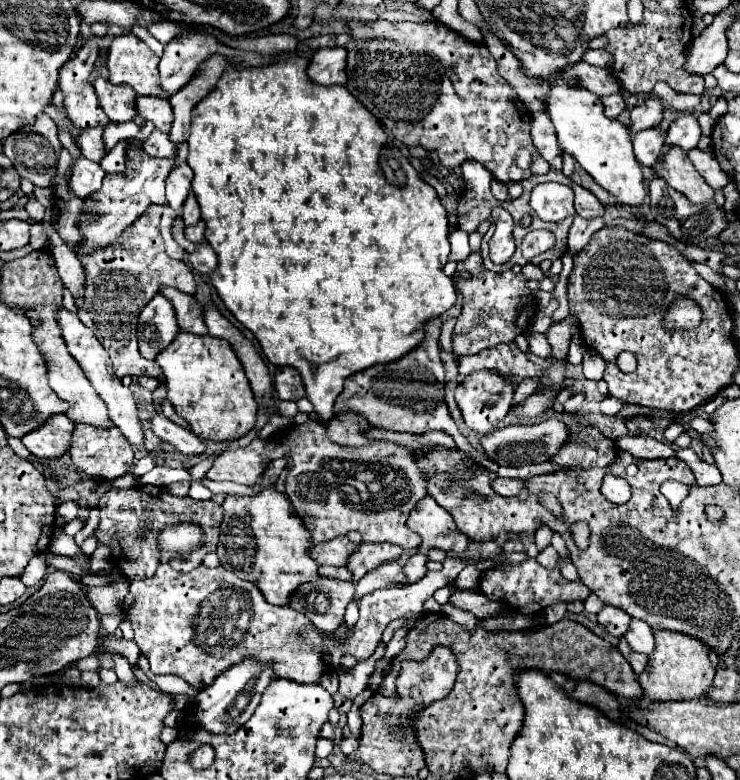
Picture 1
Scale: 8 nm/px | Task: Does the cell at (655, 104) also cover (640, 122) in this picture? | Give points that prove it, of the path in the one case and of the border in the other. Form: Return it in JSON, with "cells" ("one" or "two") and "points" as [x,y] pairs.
{"cells":"one","points":[[650,114]]}

